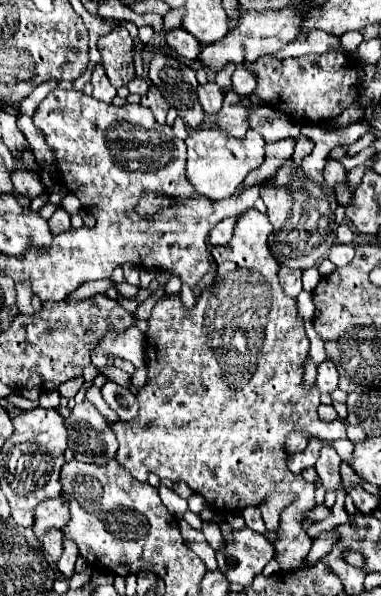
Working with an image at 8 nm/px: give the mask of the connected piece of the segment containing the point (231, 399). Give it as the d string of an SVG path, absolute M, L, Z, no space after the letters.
M255 208L245 210L237 218L231 242L211 250L211 256L217 262L217 278L215 278L213 286L209 286L201 294L201 298L195 304L195 310L193 312L183 310L183 306L179 302L179 293L173 298L169 298L169 300L167 298L159 298L157 300L157 304L153 306L153 312L151 312L151 316L147 320L147 326L149 326L147 328L147 382L135 394L137 404L141 406L139 408L139 418L129 420L129 422L119 420L119 422L111 424L111 430L115 432L117 442L119 442L119 450L115 454L115 460L121 466L125 466L137 480L143 482L143 464L145 464L147 472L157 474L159 478L183 480L195 494L203 496L209 506L213 506L213 508L217 508L221 512L235 512L235 510L243 510L247 506L259 506L259 504L265 502L265 498L269 494L279 494L279 492L295 494L295 500L287 508L283 508L283 512L281 512L281 522L279 522L279 528L277 528L277 536L279 538L275 540L275 558L277 558L277 562L279 562L283 572L291 572L291 570L297 570L297 568L305 566L305 558L307 558L307 552L311 548L311 538L307 536L307 530L303 528L303 518L305 518L305 512L315 508L315 486L309 486L309 482L301 474L293 474L291 470L287 470L285 436L291 430L305 430L305 432L311 432L313 436L325 436L325 440L341 440L341 438L345 438L345 430L343 430L345 426L341 422L337 422L337 424L323 424L319 420L319 416L317 416L317 406L321 404L319 402L319 390L315 386L305 390L305 386L303 386L303 362L305 362L307 352L309 352L309 340L305 336L303 322L297 318L297 304L295 304L295 300L285 296L283 288L279 286L279 280L277 280L279 264L275 262L275 258L271 256L271 252L267 248L267 236L271 232L273 232L273 226L267 220L267 214L263 214L263 212L255 210Z

